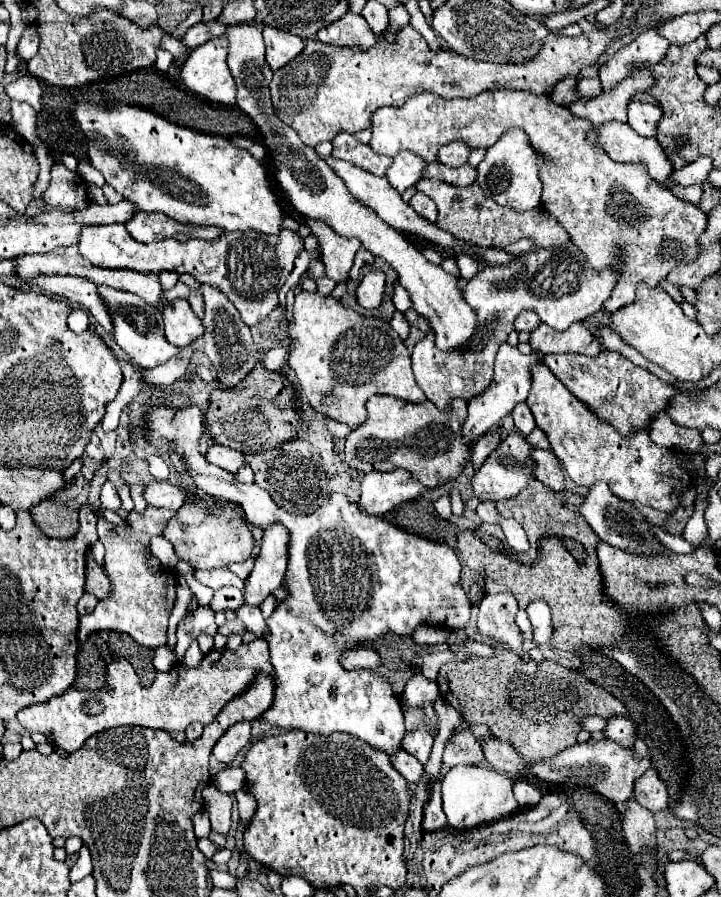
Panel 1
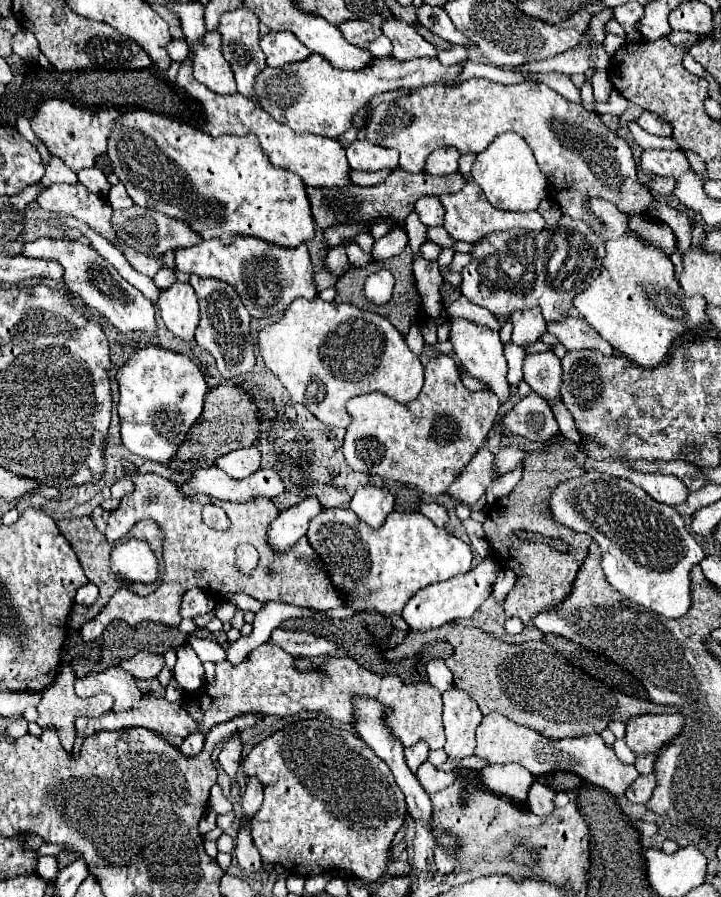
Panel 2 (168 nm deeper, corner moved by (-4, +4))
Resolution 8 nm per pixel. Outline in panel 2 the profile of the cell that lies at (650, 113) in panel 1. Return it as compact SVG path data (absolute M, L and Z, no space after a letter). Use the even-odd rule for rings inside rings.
M643 112L641 118L637 120L637 124L645 132L649 132L649 134L655 134L655 136L671 136L671 126L665 120L661 120L659 116L651 114L651 112Z

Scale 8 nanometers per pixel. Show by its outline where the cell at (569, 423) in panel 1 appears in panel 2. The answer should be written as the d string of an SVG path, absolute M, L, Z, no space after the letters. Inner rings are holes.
M537 352L529 354L523 362L523 378L549 404L559 400L561 386L561 360L553 352Z

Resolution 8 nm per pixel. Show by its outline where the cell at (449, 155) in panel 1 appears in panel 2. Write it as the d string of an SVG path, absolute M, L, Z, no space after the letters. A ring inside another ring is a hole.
M441 148L437 152L433 152L423 166L425 174L431 176L447 176L457 172L457 162L459 162L459 152L455 152L455 148Z

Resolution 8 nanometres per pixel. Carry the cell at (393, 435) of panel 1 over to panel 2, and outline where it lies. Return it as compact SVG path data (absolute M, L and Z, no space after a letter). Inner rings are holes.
M437 356L425 364L425 384L415 400L399 404L381 396L381 392L373 392L347 402L351 424L345 432L343 454L357 472L411 484L431 496L439 496L469 462L469 456L487 442L499 406L493 392L471 392L459 382L459 370L451 356Z

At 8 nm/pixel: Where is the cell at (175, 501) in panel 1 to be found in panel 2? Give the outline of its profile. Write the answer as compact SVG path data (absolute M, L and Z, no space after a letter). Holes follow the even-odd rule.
M205 468L205 470L199 470L191 482L181 484L181 492L193 494L193 496L203 492L219 500L249 502L259 496L275 500L281 494L285 494L285 486L281 476L273 470L259 468L257 472L253 472L253 476L235 480L235 478L229 478L225 472L221 472L219 468Z

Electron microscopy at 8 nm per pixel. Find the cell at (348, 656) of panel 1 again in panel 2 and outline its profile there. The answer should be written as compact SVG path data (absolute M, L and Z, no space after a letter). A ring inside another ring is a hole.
M277 628L275 632L271 632L269 638L271 644L279 644L279 648L283 648L287 654L291 654L293 658L309 658L309 656L335 656L341 654L339 646L333 640L327 638L319 638L307 632L291 632L291 630L281 630Z

